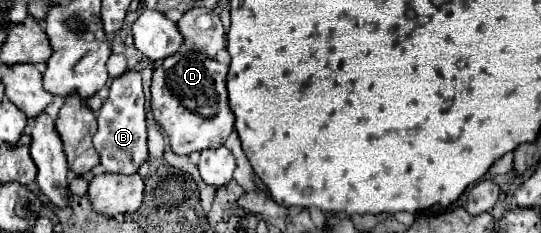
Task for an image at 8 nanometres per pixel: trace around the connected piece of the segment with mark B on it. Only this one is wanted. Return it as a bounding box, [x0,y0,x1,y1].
[94,70,148,174]

